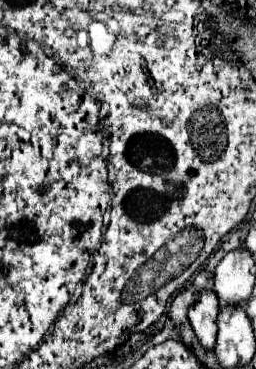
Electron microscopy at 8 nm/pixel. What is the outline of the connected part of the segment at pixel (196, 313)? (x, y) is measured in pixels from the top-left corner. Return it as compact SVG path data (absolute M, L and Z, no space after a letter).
M205 291L199 297L199 301L189 307L189 323L195 329L199 341L205 349L215 347L217 313L219 313L219 299L217 299L215 291Z

